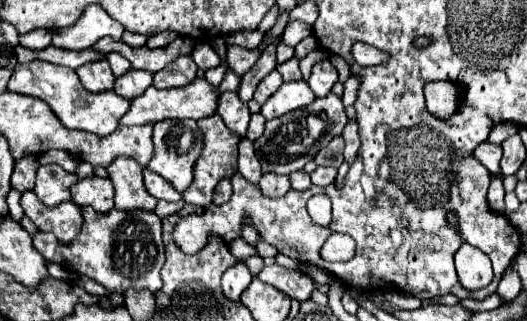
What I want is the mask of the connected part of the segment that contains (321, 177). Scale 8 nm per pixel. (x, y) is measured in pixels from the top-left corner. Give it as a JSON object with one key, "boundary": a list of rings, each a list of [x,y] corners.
{"boundary":[[[316,168],[316,172],[312,174],[312,184],[316,186],[328,186],[336,180],[336,168]]]}

